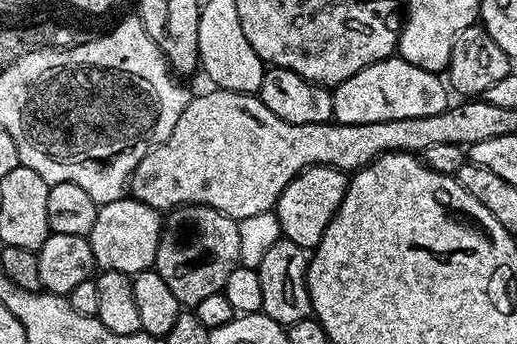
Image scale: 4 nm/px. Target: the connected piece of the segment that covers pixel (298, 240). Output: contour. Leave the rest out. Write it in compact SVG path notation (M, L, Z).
M313 165L300 175L296 175L296 179L292 179L288 187L284 187L276 206L283 238L296 243L302 249L313 251L320 243L328 223L332 223L346 194L347 184L347 174L327 165Z

